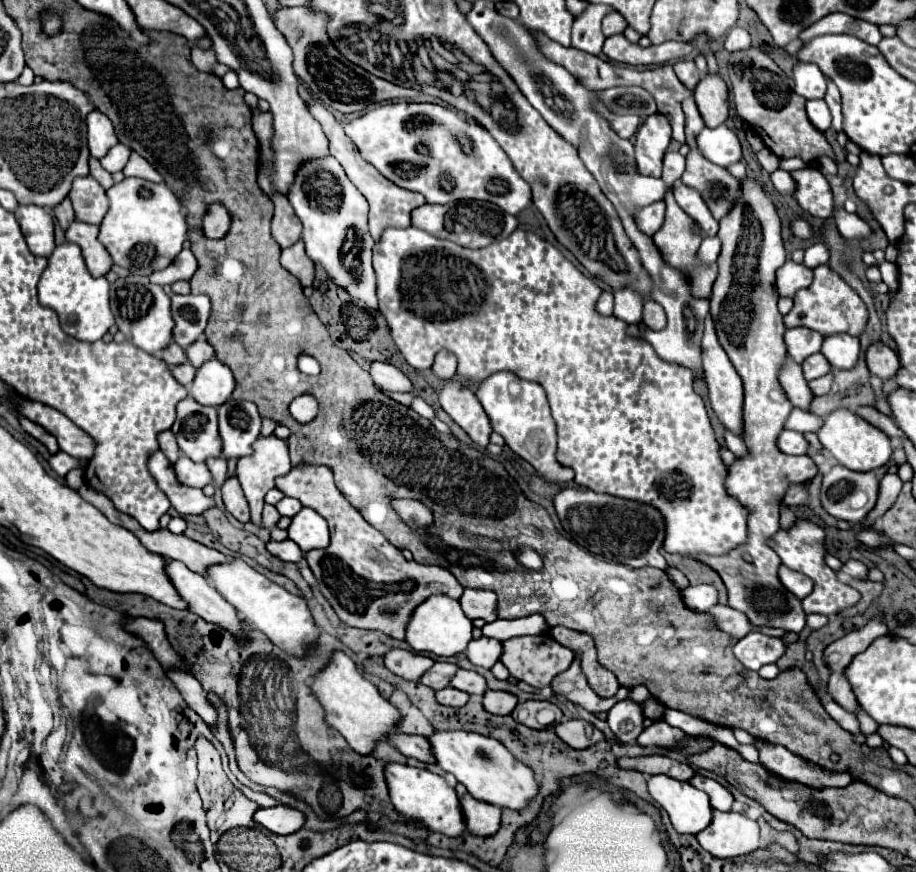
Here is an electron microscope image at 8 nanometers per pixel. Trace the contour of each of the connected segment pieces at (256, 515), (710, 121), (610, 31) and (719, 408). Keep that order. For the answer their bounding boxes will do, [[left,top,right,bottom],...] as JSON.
[[236,434,290,526],[694,74,728,128],[602,12,626,36],[702,314,744,438]]

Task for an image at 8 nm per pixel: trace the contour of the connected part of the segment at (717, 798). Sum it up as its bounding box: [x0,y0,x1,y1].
[690,774,734,812]

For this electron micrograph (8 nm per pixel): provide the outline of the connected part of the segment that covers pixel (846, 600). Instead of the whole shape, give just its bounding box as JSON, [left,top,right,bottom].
[768,518,860,616]

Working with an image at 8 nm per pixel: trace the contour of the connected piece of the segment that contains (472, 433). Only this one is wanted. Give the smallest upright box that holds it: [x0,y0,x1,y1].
[440,380,492,448]

